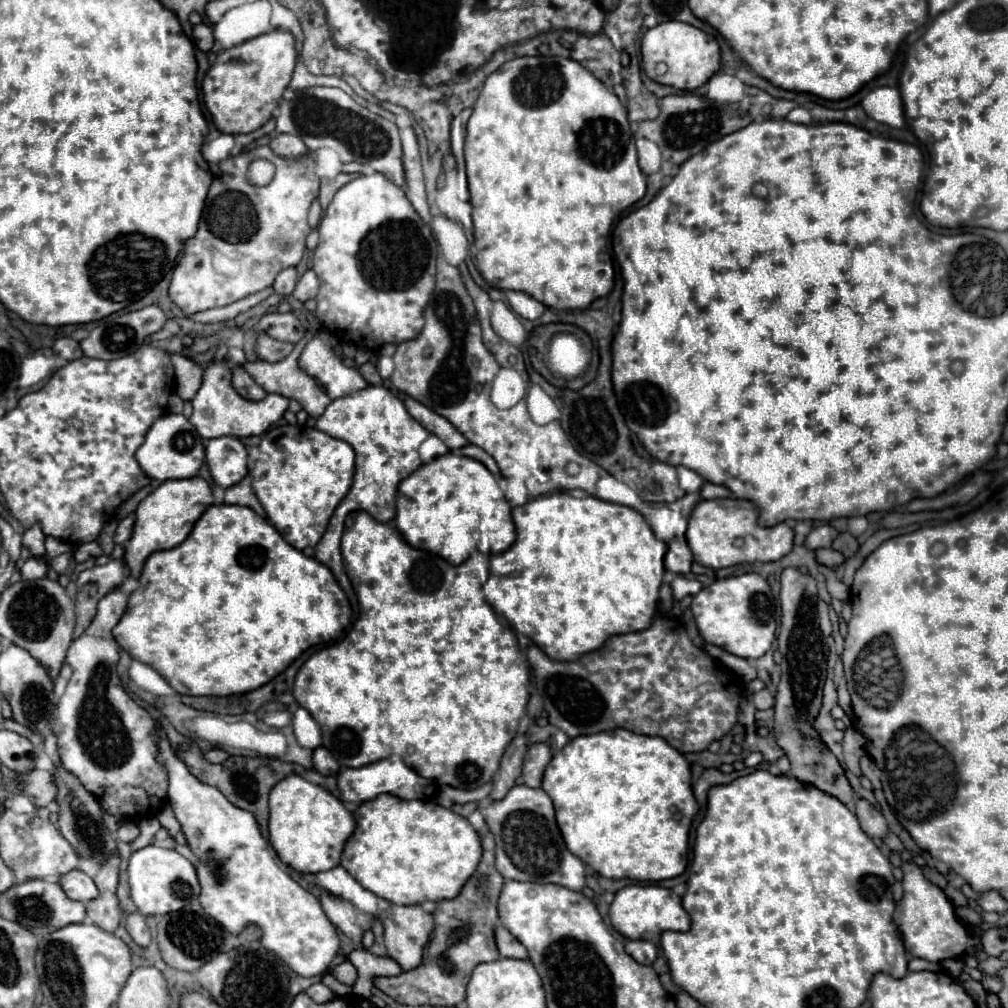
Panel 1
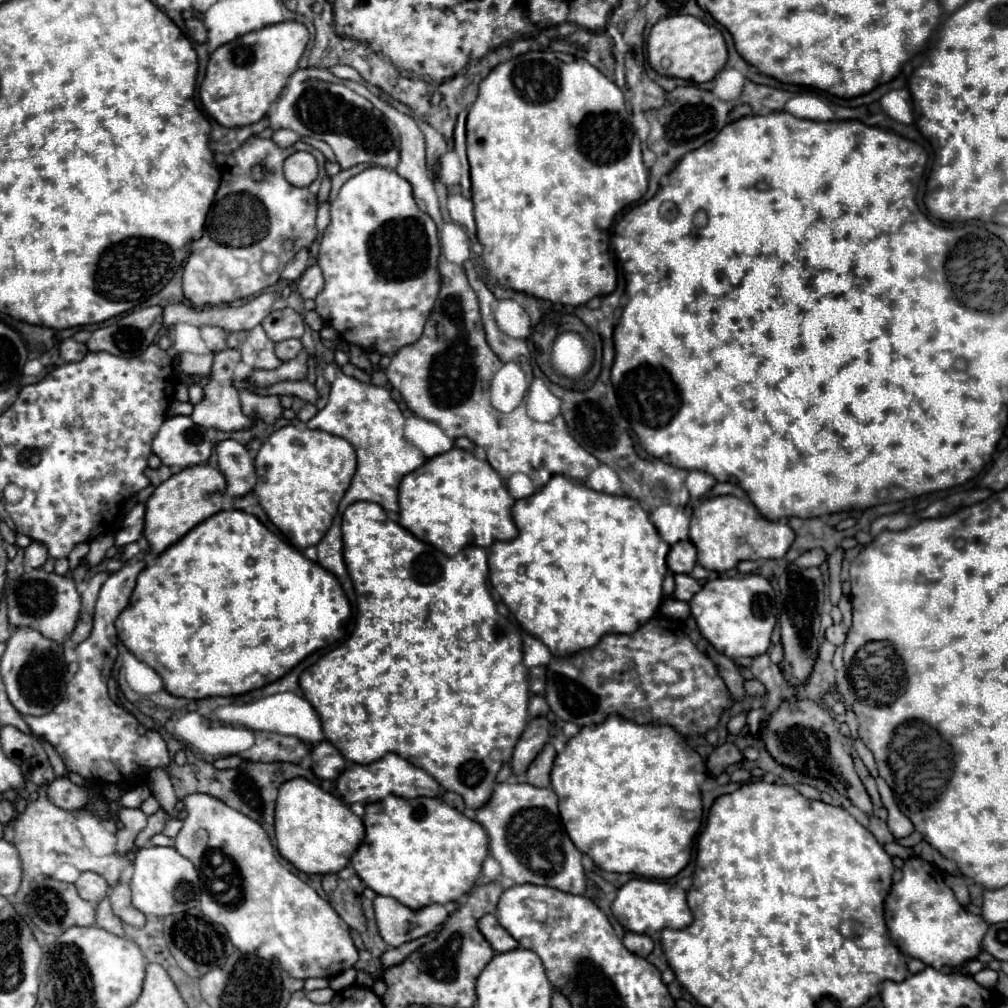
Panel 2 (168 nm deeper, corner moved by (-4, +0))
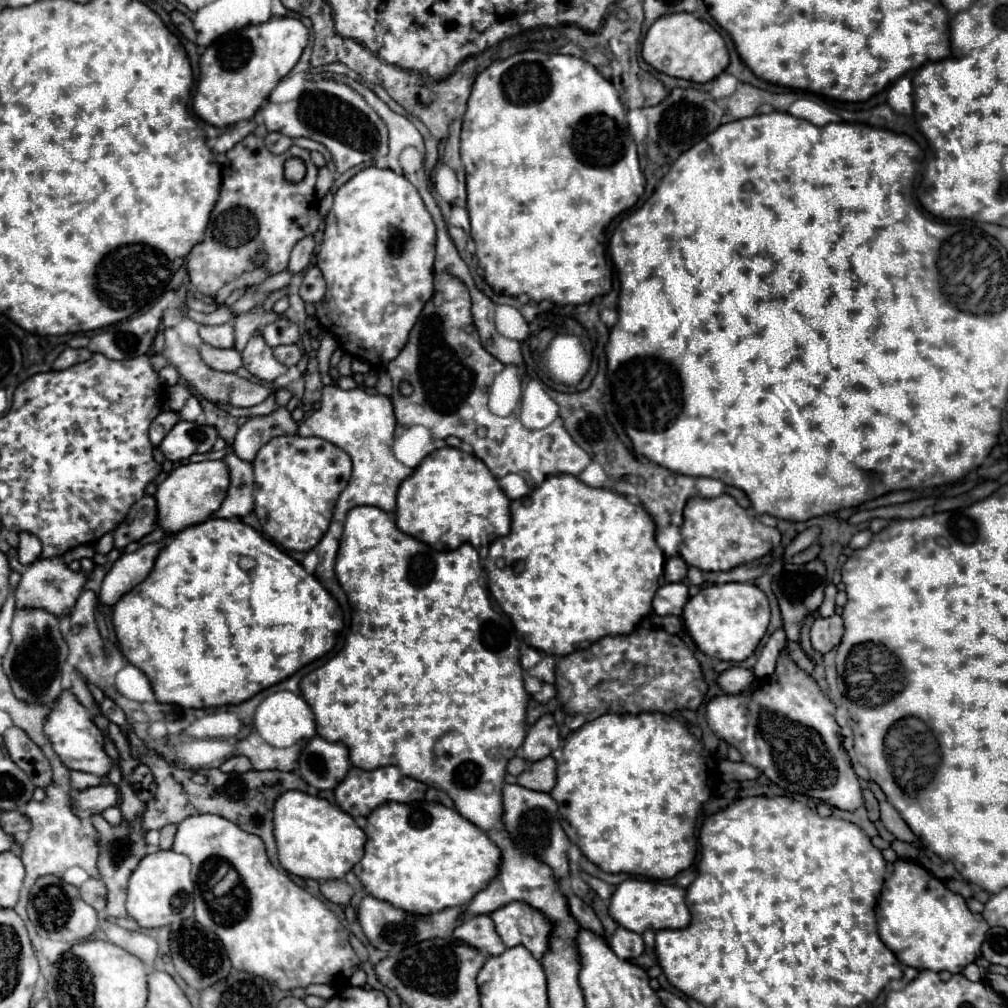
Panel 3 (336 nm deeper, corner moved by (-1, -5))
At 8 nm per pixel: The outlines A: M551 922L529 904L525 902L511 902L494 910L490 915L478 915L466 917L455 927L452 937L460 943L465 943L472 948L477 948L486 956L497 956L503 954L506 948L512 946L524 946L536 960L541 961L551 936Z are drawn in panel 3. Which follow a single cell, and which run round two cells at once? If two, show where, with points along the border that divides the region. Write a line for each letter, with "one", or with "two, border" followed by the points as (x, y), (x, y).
A: two, border (490, 914), (496, 934), (507, 947)

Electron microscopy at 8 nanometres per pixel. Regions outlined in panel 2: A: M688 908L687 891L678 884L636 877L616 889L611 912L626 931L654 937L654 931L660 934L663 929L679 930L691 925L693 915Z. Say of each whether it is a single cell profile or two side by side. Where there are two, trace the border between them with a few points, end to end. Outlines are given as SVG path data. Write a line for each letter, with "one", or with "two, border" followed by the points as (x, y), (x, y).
A: one

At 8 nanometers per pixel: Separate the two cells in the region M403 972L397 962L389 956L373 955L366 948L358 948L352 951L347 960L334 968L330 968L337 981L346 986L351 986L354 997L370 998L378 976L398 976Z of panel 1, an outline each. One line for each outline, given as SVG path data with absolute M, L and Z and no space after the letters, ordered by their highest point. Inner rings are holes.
M366 948L353 950L347 960L352 963L356 972L355 982L351 986L354 997L370 998L378 976L393 977L403 972L399 964L389 956L373 955Z
M348 960L334 968L330 968L329 973L331 973L337 981L340 981L340 983L346 984L346 986L353 986L353 982L355 982L355 968L353 968L352 963Z

